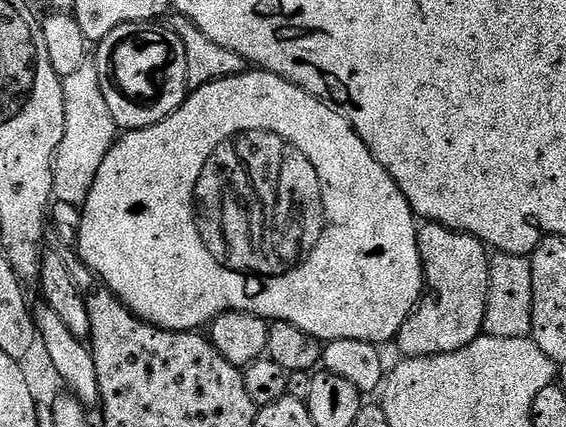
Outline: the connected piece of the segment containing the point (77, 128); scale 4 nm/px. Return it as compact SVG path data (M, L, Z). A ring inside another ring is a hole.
M85 63L75 74L64 77L63 94L65 95L65 129L63 142L59 142L57 156L53 159L53 195L56 202L71 202L84 205L87 194L91 194L91 186L95 182L95 174L99 174L99 166L103 166L103 158L107 158L107 150L117 141L119 129L115 118L111 118L111 110L107 110L107 98L103 98L103 90L99 86L99 74L92 63Z

